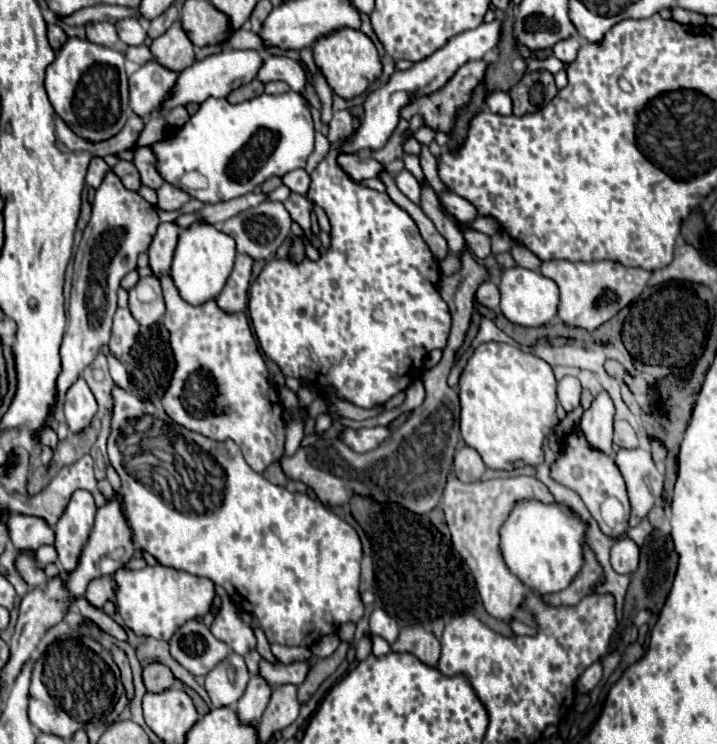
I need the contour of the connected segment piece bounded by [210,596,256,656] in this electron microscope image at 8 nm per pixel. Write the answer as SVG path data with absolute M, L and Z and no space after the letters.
M228 596L222 598L222 608L220 608L218 616L214 618L214 624L210 626L210 630L218 640L228 644L240 656L244 656L246 652L256 648L256 636L254 636L252 628L240 620L240 616L236 614L236 608Z

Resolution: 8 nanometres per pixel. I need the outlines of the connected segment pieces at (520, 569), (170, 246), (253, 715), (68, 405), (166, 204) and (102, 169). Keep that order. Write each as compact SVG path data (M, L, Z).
M520 500L512 510L510 516L504 520L500 528L500 552L502 558L506 560L506 566L526 588L536 592L538 596L554 594L564 588L568 588L574 582L574 576L582 570L582 560L584 560L584 548L586 548L586 530L588 524L566 504L560 502L550 502L542 504L540 500Z
M174 222L160 224L158 232L156 232L156 236L148 248L152 276L162 278L164 274L168 274L176 242L178 242L178 226Z
M258 674L250 676L246 692L234 706L238 712L238 720L242 720L242 724L254 724L254 728L258 727L262 712L268 706L270 694L272 694L272 688L266 684L264 678L260 678Z
M80 376L64 396L64 416L66 416L68 428L72 432L80 432L90 424L96 410L98 406L96 406L94 394L90 392L88 384Z
M162 184L162 188L158 188L156 194L158 194L158 204L156 204L158 210L180 210L190 198L186 192L170 184Z
M94 158L94 160L90 162L90 166L88 166L86 184L92 186L92 188L98 188L98 186L102 184L102 180L104 180L104 176L106 176L108 170L110 170L110 168L108 168L108 164L106 164L102 158Z

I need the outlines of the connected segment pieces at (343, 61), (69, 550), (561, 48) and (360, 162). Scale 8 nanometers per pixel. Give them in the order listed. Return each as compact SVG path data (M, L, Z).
M352 28L334 30L314 42L312 54L314 54L314 62L320 70L320 74L326 78L328 86L334 90L334 94L338 94L344 100L350 100L350 98L362 94L372 84L372 80L376 80L382 74L382 64L380 64L376 48L374 48L372 40L366 34L362 34L360 30L352 30Z
M76 490L54 528L54 548L58 552L58 562L66 574L74 572L78 566L78 558L94 526L94 516L96 506L92 494L86 490Z
M570 36L570 38L566 38L566 40L560 40L552 50L554 50L554 56L556 56L558 60L562 60L564 64L570 64L570 62L576 60L578 48L580 48L578 40L576 40L574 36Z
M342 154L338 158L338 164L354 178L354 180L366 180L366 178L376 178L384 172L384 166L374 160L374 158L364 158L358 154Z

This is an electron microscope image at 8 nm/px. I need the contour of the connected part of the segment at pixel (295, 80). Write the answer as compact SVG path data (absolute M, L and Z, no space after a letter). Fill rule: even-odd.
M262 52L262 68L258 70L256 78L262 84L282 80L294 92L302 92L304 84L306 84L306 72L298 62L294 62L288 56L274 56L268 52Z

